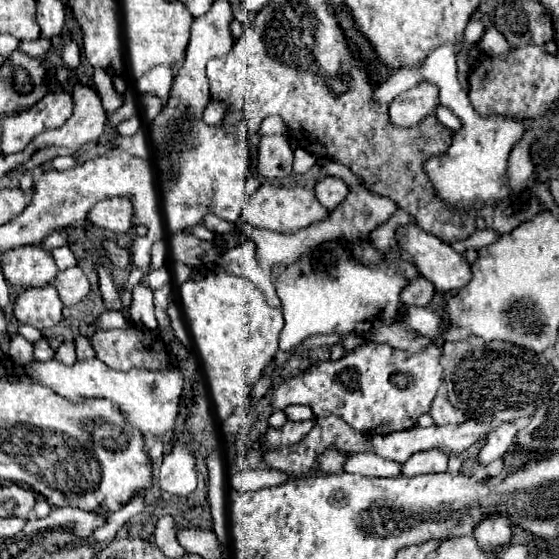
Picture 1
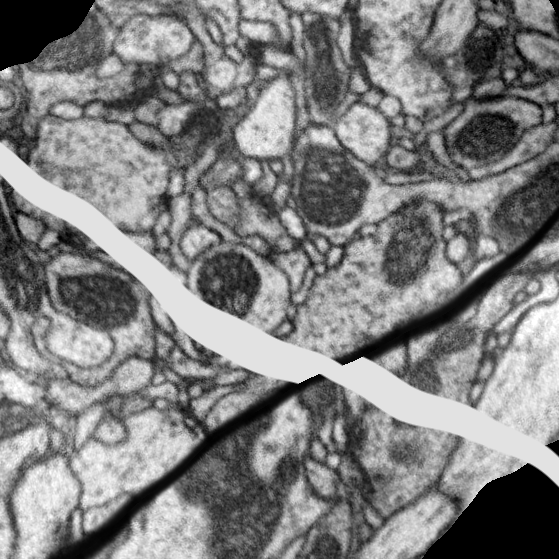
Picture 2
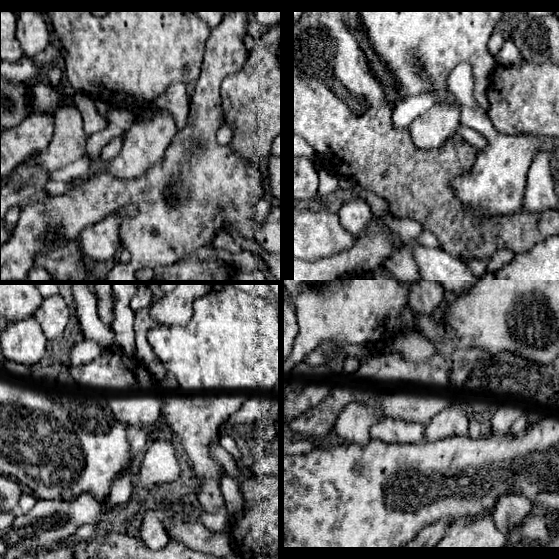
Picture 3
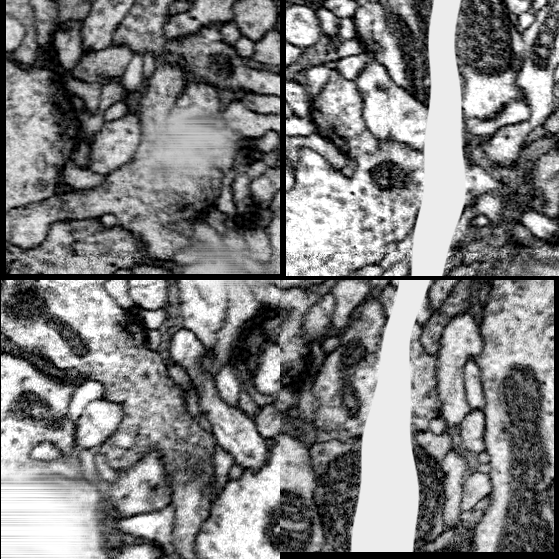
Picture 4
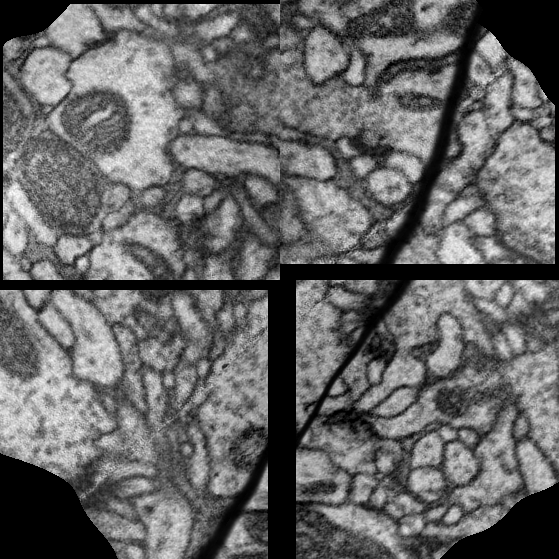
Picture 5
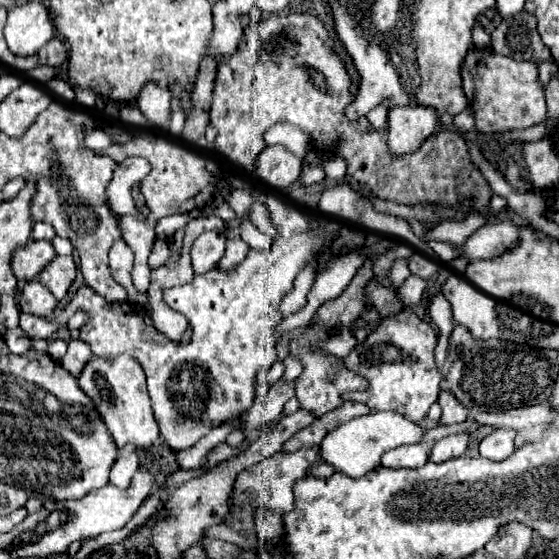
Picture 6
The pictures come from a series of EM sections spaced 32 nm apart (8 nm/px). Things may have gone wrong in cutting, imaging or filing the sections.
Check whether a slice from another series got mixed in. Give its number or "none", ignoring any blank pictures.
2

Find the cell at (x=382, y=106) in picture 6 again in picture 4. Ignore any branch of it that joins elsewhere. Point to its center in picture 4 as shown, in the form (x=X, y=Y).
(x=84, y=395)

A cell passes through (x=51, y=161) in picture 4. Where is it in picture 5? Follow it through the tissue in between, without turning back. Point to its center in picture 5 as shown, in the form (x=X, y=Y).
(x=543, y=198)

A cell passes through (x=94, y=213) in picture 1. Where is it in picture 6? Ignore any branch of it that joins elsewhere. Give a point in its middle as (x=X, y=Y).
(x=128, y=172)

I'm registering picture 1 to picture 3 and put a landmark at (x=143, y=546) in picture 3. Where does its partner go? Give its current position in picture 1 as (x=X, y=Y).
(x=159, y=553)

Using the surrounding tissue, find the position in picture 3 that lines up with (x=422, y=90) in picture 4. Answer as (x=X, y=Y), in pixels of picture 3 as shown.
(x=99, y=415)

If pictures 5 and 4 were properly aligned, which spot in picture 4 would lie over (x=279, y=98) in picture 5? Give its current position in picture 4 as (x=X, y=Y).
(x=152, y=434)

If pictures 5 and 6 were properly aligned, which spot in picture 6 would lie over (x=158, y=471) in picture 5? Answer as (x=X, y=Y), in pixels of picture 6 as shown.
(x=234, y=480)

